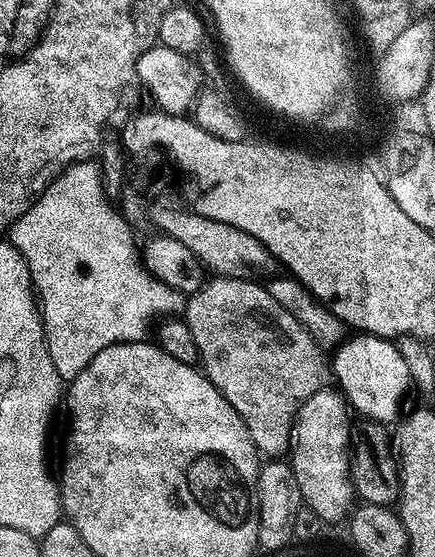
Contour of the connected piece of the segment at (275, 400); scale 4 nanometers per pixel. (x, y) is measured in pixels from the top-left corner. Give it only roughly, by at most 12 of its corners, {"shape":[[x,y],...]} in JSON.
{"shape":[[203,280],[184,320],[259,454],[291,448],[328,357],[265,284]]}

